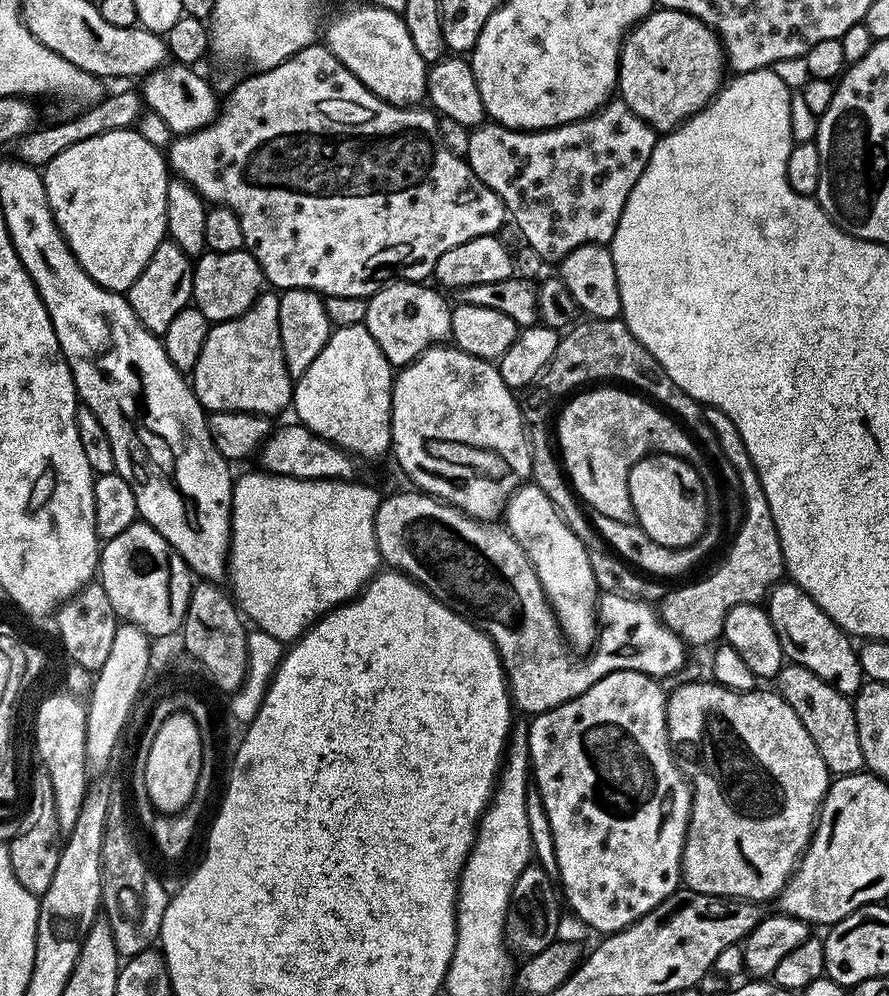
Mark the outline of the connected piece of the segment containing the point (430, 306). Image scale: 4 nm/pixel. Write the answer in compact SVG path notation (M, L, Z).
M398 280L385 284L367 297L368 309L364 327L370 330L374 342L393 366L403 366L416 360L426 349L443 344L452 334L452 308L444 301L445 293L424 282Z

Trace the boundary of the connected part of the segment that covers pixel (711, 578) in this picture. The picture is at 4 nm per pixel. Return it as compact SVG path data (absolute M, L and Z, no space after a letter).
M705 407L704 417L712 431L714 444L720 447L722 455L728 456L729 466L740 479L740 488L744 491L744 521L728 548L728 557L717 566L716 572L710 573L705 580L684 584L681 588L666 593L658 603L660 619L664 625L674 630L674 634L678 634L688 646L708 644L711 640L719 641L724 631L726 614L730 614L730 610L739 604L760 604L772 585L781 583L786 572L778 530L770 514L770 502L766 502L762 482L746 454L742 434L738 434L734 422L730 422L722 410Z

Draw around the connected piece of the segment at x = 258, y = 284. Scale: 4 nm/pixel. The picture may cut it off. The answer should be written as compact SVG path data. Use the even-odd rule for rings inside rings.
M205 251L204 255L195 261L192 270L192 300L195 308L208 321L232 320L241 316L260 297L265 284L264 271L260 269L251 252Z

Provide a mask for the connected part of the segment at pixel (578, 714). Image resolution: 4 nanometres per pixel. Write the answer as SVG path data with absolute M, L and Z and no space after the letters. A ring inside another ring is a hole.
M618 670L614 674L606 674L586 694L572 696L565 699L556 708L548 708L537 716L531 717L528 724L528 763L530 776L534 781L534 787L541 796L541 804L544 807L546 818L549 819L550 830L553 836L553 846L556 851L558 884L562 889L563 899L568 899L570 907L576 911L580 920L585 920L592 928L597 928L600 934L621 932L626 926L630 926L635 920L640 920L654 906L658 906L666 898L670 898L681 887L682 877L682 850L686 840L688 819L692 809L692 789L687 780L676 765L676 758L672 755L672 747L668 741L668 727L666 726L666 710L668 709L668 697L666 688L655 676L647 676L634 670Z

